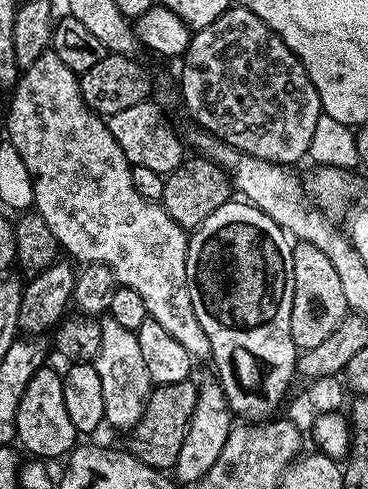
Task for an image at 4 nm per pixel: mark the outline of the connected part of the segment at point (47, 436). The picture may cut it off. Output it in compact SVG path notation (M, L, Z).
M46 367L35 371L31 383L27 383L27 391L23 391L17 412L16 440L19 445L21 441L20 448L25 448L34 458L61 459L72 453L78 444L79 434L75 423L71 423L71 415L67 415L67 403L63 399L64 386L62 374Z

